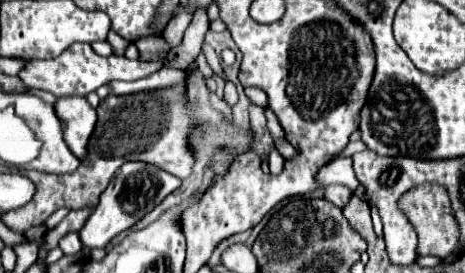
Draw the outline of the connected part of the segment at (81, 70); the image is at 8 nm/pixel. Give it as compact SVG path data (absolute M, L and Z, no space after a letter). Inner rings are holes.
M73 44L67 48L61 56L51 60L31 60L27 66L19 72L19 78L29 86L37 90L47 90L61 96L87 96L89 92L97 90L99 86L113 82L113 80L137 80L143 76L149 76L157 72L163 66L163 62L141 62L141 60L127 60L123 56L99 56L93 52L87 44Z

